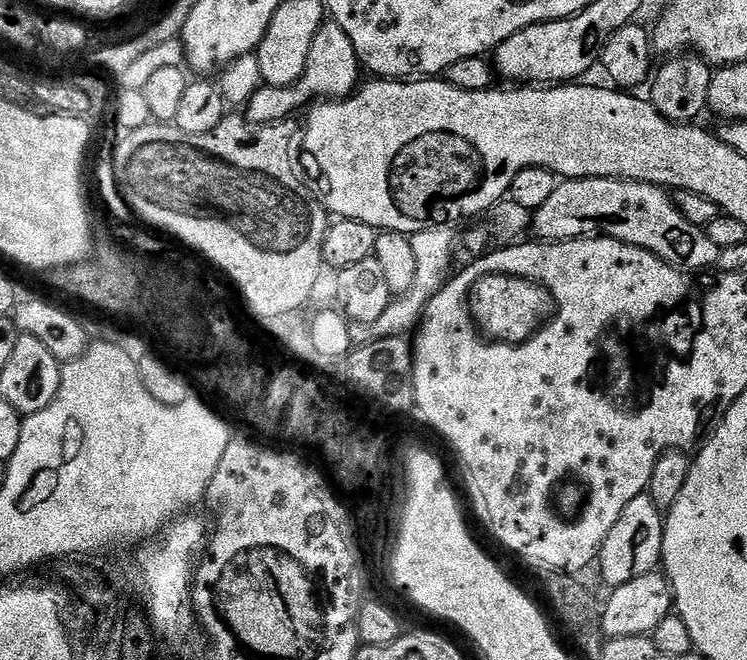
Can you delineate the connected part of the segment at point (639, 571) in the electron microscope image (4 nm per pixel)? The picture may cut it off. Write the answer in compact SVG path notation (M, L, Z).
M648 495L634 498L622 510L622 518L614 522L614 530L606 534L600 547L598 565L600 576L608 583L609 589L622 586L634 578L642 578L642 574L650 574L661 567L662 538L664 537L664 516L662 509Z

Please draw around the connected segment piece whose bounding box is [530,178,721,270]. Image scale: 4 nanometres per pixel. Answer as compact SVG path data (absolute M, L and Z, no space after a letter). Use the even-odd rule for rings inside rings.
M598 178L561 179L550 199L536 209L530 228L533 233L536 231L535 239L540 242L578 240L603 234L653 252L659 260L685 270L711 269L721 252L705 229L686 222L665 189L636 180L605 180L602 184ZM600 200L604 200L604 204L600 204Z

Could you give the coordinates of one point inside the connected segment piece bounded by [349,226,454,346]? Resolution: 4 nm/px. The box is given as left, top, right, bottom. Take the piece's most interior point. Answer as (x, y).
(432, 248)

